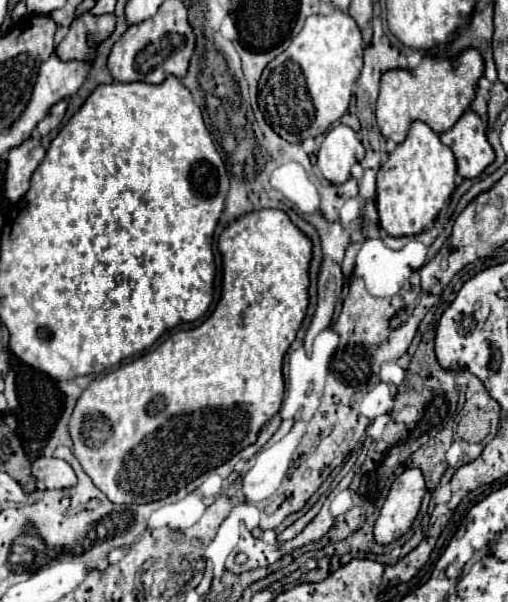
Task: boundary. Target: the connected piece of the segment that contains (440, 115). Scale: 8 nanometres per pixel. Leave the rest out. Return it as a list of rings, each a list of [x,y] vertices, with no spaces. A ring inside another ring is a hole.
[[[467,49],[455,61],[425,55],[419,69],[413,73],[403,69],[387,71],[381,77],[381,91],[377,99],[377,125],[381,135],[395,143],[403,143],[413,121],[427,123],[439,135],[449,131],[475,99],[475,87],[483,71],[485,63],[477,49]]]

